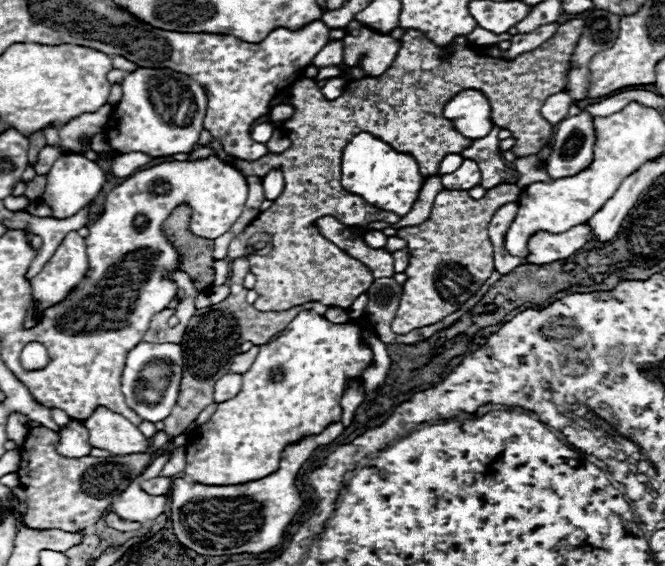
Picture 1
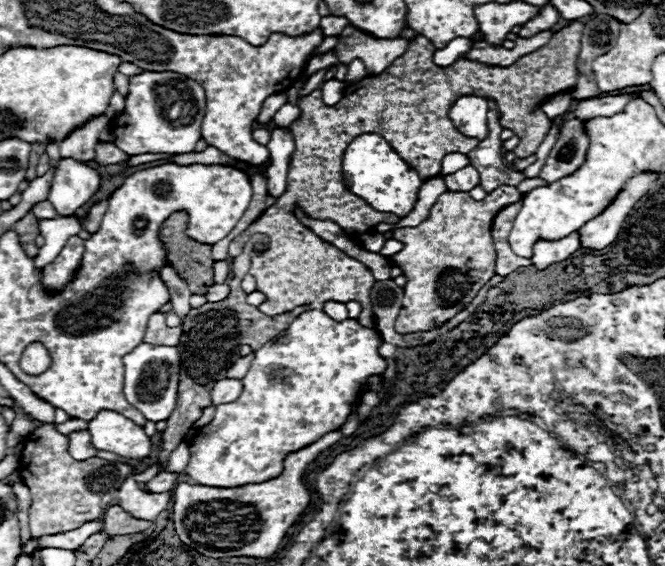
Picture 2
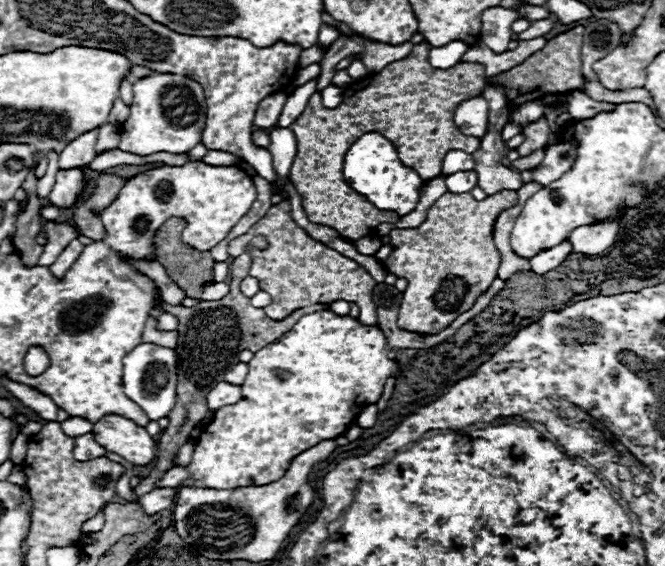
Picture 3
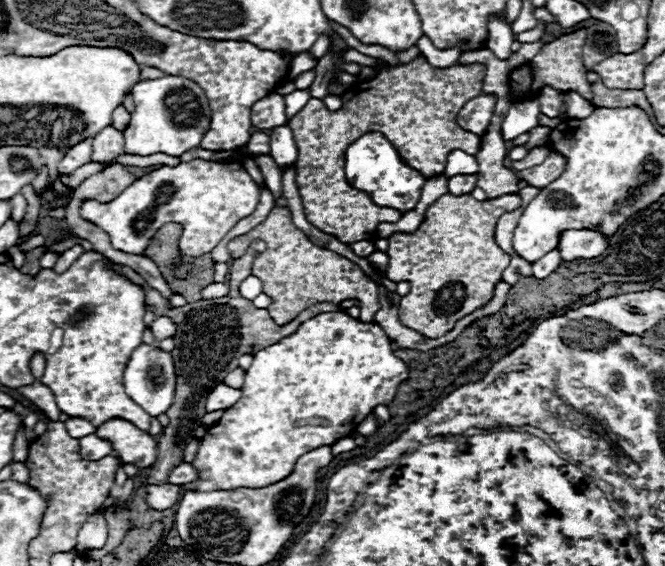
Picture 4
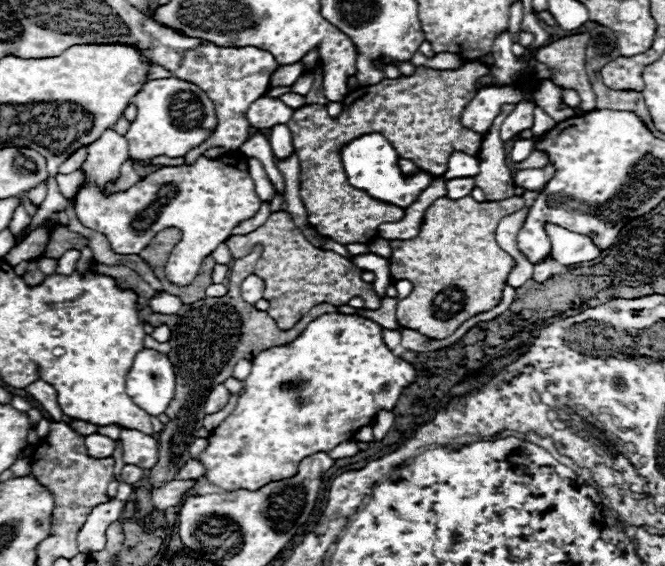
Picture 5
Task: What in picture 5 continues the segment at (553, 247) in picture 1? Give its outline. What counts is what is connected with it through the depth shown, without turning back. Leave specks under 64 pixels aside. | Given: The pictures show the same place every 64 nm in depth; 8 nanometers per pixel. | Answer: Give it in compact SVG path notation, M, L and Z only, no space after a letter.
M548 256L546 260L542 260L542 262L538 262L538 264L534 264L534 280L536 282L544 282L544 280L548 280L552 274L554 274L554 258L552 256Z

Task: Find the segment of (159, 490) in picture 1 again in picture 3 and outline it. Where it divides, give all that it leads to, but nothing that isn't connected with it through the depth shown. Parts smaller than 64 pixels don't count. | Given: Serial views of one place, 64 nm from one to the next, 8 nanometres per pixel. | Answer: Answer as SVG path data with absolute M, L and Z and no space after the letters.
M174 466L156 482L156 488L178 488L182 484L182 480L186 480L186 478L190 478L188 470Z

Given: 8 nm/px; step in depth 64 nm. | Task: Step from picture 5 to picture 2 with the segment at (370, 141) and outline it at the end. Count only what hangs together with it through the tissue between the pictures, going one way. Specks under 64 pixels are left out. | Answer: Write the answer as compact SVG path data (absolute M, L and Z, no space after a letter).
M366 132L356 136L348 148L344 150L342 158L342 174L344 174L344 186L364 198L374 210L378 212L392 212L396 216L406 216L416 200L418 200L418 190L422 186L422 178L418 172L406 164L404 158L396 154L396 150L378 134Z

